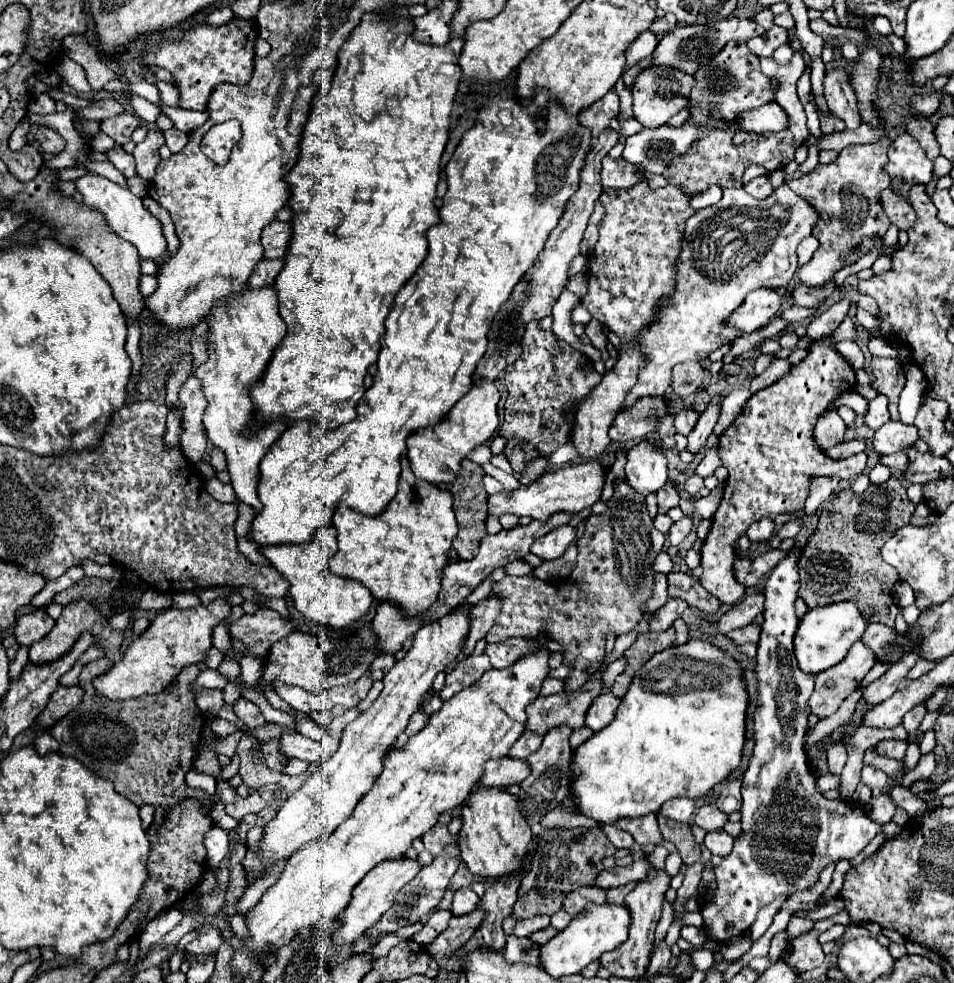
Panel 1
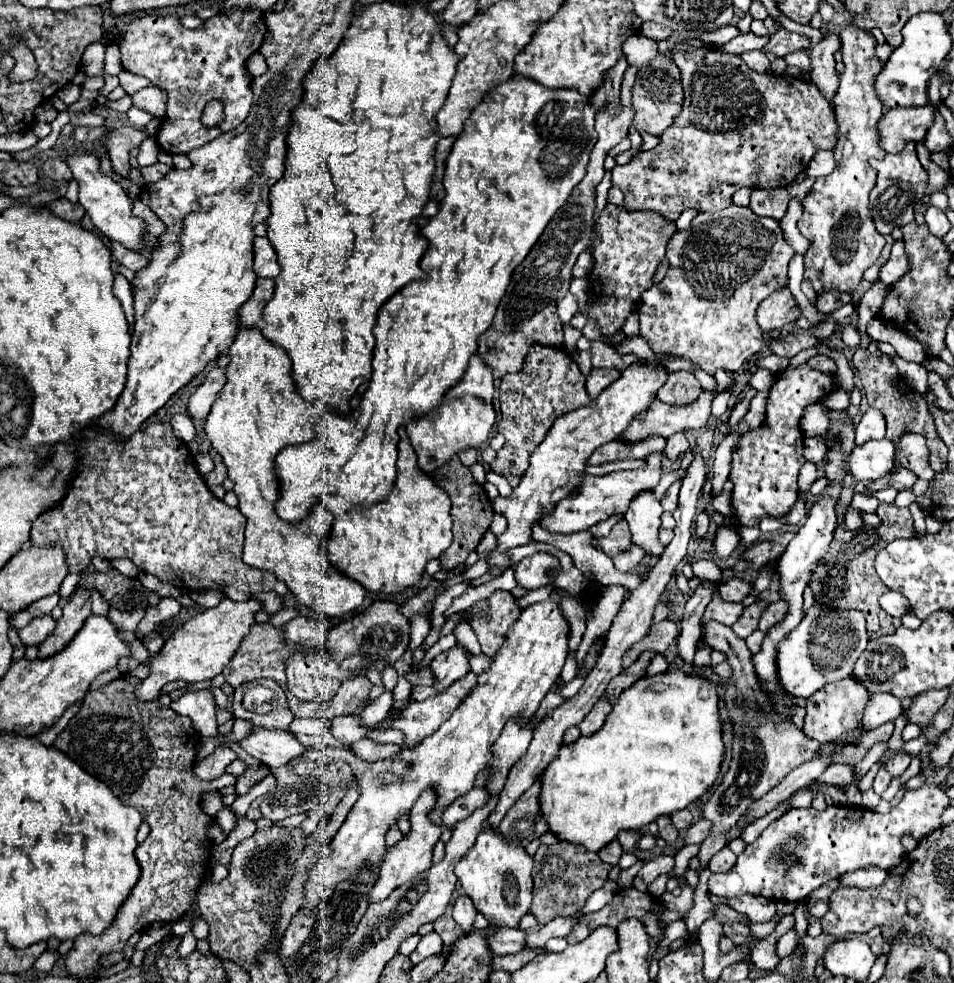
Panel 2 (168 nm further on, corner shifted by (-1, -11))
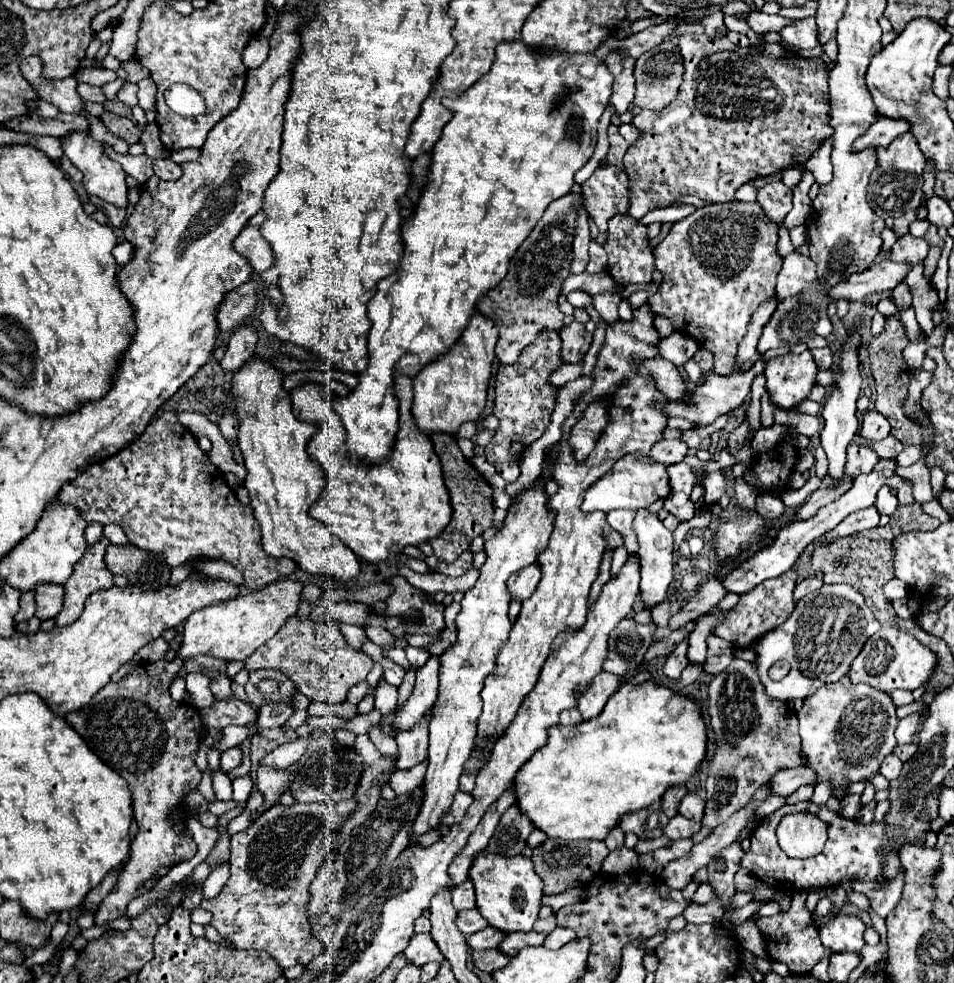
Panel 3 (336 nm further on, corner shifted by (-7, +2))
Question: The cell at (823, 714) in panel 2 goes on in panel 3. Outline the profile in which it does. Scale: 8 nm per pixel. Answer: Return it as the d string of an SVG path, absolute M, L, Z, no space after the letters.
M846 675L838 683L824 685L816 695L804 699L796 715L800 721L804 765L816 771L816 783L832 785L836 799L846 797L850 783L866 781L878 773L884 757L896 747L894 731L898 717L890 695L868 685L848 683Z

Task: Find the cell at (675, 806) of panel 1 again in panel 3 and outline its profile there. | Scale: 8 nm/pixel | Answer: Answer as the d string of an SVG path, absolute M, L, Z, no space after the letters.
M686 793L686 797L680 803L680 815L684 815L690 821L700 823L704 817L704 799L696 793Z

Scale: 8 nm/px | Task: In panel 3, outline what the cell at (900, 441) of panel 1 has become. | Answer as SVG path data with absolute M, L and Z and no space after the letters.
M852 441L848 447L848 455L846 455L846 469L844 469L846 477L854 479L860 473L870 473L878 461L880 459L868 445L858 445Z

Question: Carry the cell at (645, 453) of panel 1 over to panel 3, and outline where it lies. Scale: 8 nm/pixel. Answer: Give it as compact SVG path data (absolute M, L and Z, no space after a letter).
M648 509L636 511L634 529L638 533L640 543L640 565L642 565L642 581L640 581L640 601L646 609L652 609L668 599L668 587L674 581L674 555L672 555L672 533L660 523L658 515L652 515Z

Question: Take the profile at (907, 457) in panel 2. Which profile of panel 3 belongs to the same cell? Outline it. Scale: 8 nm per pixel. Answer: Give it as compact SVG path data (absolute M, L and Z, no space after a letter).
M886 437L882 441L872 443L870 447L876 451L876 455L880 455L880 459L890 459L890 457L896 457L902 451L904 445L894 437Z

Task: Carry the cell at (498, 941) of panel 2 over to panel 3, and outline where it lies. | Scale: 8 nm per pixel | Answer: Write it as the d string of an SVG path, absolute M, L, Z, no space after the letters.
M486 927L486 929L470 935L470 937L466 939L466 943L468 943L468 947L470 947L472 951L482 951L482 949L494 949L504 937L506 937L506 935L504 935L502 931L496 931L494 927Z

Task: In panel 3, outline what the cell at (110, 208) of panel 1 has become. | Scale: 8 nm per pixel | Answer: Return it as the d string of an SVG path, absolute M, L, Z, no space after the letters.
M76 131L76 133L68 133L62 137L62 149L64 155L82 171L84 179L84 187L90 195L98 195L104 201L116 205L116 207L128 207L128 185L126 185L126 173L120 167L120 163L112 161L106 151L104 151L104 143L96 141L90 137L88 131Z

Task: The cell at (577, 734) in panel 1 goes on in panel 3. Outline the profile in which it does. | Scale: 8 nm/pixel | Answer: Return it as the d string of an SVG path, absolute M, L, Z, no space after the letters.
M578 709L562 711L562 713L560 713L560 723L562 723L562 725L578 725L578 723L582 723L582 715L580 715Z

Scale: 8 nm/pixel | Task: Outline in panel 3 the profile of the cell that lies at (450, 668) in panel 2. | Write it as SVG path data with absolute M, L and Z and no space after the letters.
M430 657L424 667L416 673L416 687L402 709L394 715L390 727L392 731L408 731L408 727L414 727L422 715L432 709L438 693L438 669L440 669L440 657Z

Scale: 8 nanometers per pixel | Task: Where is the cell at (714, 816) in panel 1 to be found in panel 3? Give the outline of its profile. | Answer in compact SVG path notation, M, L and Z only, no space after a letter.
M678 813L676 817L672 817L672 819L668 821L668 825L664 827L664 835L666 835L668 839L672 839L672 841L682 839L682 837L692 837L696 831L700 831L700 825L684 819L680 813Z

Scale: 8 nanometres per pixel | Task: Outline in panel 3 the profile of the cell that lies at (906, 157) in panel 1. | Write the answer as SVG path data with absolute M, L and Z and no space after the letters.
M910 133L898 135L888 147L876 149L878 157L878 179L874 187L868 187L868 195L874 197L874 213L882 219L900 217L906 211L914 211L922 201L922 185L924 185L924 165L926 159L922 151L916 147L916 139Z

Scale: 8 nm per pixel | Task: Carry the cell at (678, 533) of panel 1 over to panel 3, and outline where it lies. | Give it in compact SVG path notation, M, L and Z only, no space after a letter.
M722 471L704 473L700 485L704 487L704 505L716 503L726 493L726 477Z

